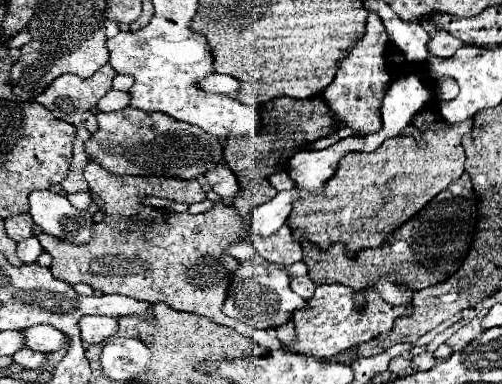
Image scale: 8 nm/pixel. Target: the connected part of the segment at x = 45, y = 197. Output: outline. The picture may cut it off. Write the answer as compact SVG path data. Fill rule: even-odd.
M37 190L29 194L31 216L35 224L55 238L71 244L87 244L93 236L93 218L87 210L71 206L67 196L49 190Z

